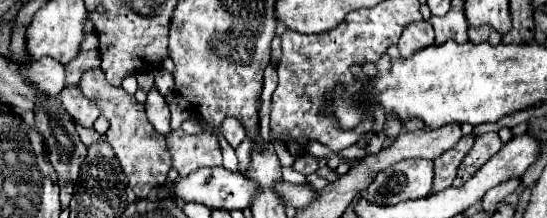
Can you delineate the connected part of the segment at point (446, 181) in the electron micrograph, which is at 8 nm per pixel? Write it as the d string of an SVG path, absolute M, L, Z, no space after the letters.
M475 133L463 135L461 141L455 145L455 149L449 149L447 153L443 153L443 157L437 157L433 161L435 163L435 185L433 185L433 193L439 191L439 189L451 187L461 161L469 153L469 149L475 143L475 139L477 139Z

